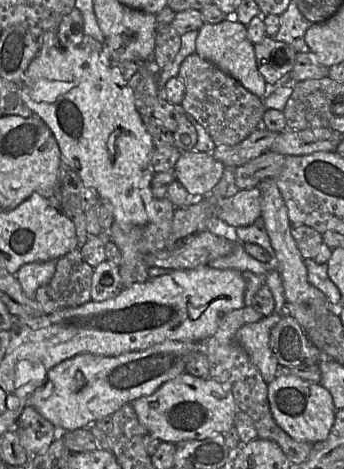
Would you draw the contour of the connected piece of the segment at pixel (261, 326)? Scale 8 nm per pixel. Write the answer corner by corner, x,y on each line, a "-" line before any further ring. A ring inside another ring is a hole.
274,312
257,322
242,326
236,333
237,343
248,354
266,383
281,373
281,366
271,348
270,337
272,328
283,314

